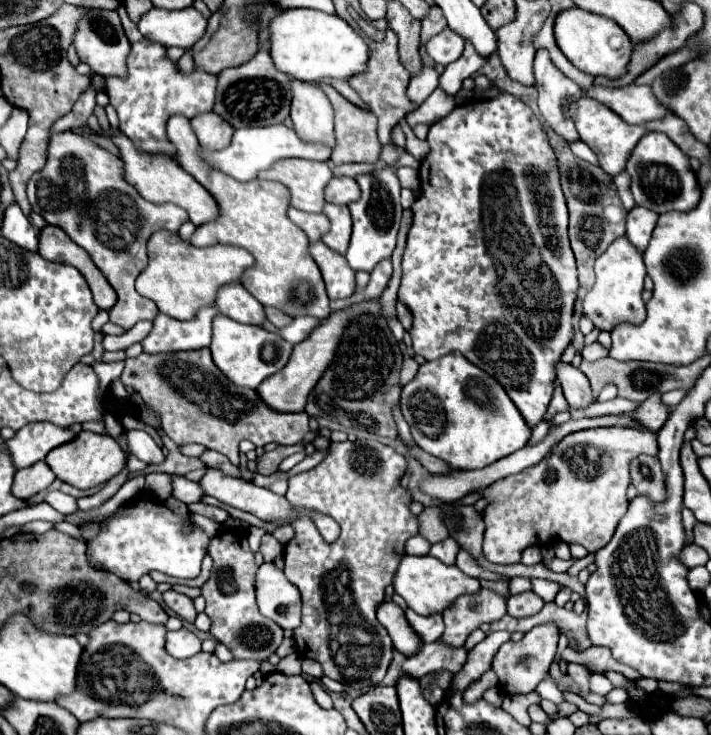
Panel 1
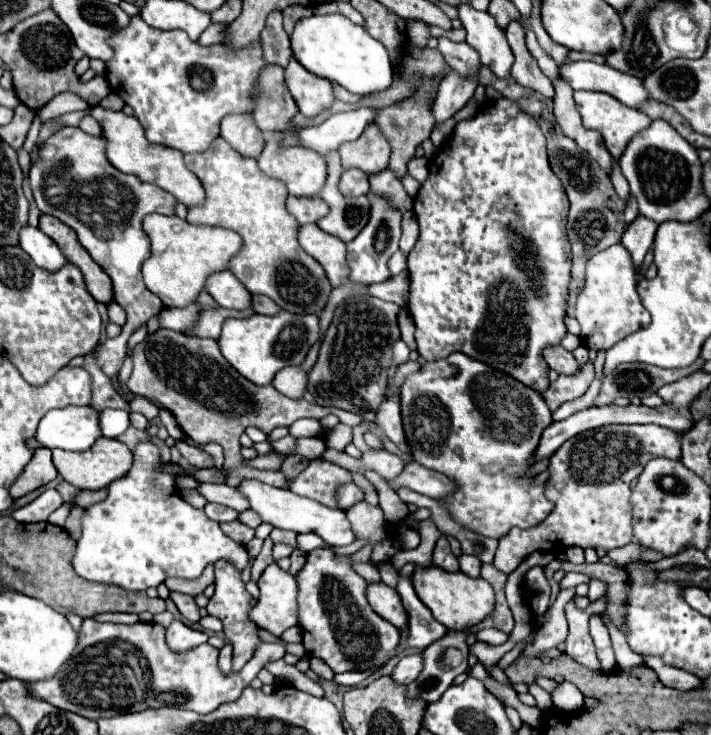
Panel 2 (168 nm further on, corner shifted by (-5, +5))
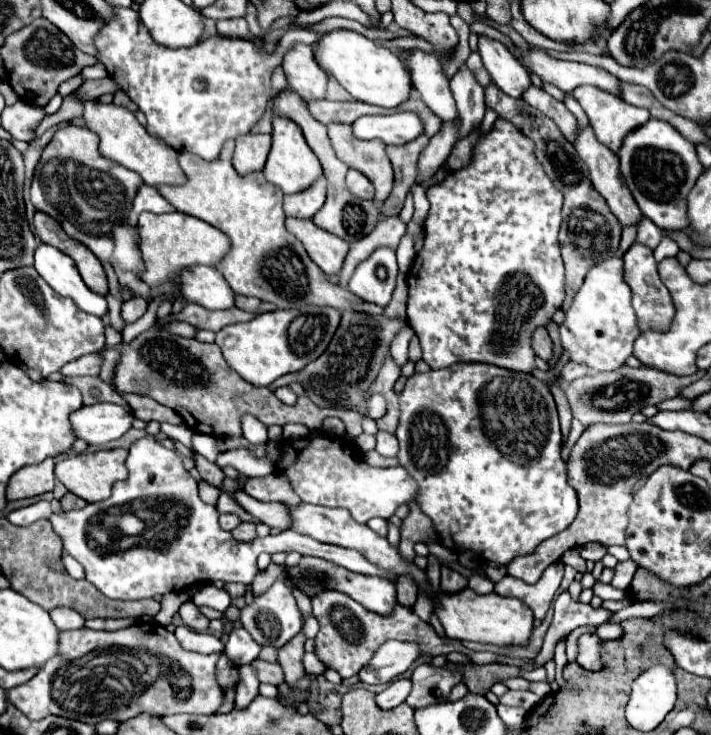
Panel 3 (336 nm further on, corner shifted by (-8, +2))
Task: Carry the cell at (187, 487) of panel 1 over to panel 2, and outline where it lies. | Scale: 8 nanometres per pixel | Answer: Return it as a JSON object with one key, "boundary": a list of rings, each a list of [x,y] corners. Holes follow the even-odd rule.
{"boundary":[[[200,484],[198,492],[202,496],[206,496],[208,502],[218,502],[218,504],[230,506],[238,512],[244,512],[244,510],[250,508],[248,500],[244,500],[244,496],[240,496],[240,490],[230,488],[226,484]]]}

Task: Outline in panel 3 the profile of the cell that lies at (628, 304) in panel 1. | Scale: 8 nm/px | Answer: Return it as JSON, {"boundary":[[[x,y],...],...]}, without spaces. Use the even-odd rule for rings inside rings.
{"boundary":[[[611,257],[593,265],[581,289],[575,293],[571,307],[565,313],[565,323],[559,325],[563,349],[571,353],[571,361],[585,363],[593,371],[613,371],[625,363],[633,351],[633,341],[639,337],[639,319],[631,305],[631,289],[625,283],[623,259]]]}

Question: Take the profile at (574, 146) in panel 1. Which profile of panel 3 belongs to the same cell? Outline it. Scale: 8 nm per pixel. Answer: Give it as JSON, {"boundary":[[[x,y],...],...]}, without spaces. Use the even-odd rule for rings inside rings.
{"boundary":[[[641,217],[637,225],[637,241],[655,249],[661,239],[663,239],[663,231],[659,231],[659,227],[655,227],[647,217]]]}

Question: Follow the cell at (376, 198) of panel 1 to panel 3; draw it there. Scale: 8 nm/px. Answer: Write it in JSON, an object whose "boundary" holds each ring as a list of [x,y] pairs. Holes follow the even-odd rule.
{"boundary":[[[391,247],[375,249],[365,261],[361,261],[349,279],[349,291],[365,301],[387,305],[395,289],[397,259]]]}

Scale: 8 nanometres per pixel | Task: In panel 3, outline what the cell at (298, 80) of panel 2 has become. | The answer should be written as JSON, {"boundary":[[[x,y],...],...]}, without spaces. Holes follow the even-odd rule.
{"boundary":[[[297,43],[283,57],[285,77],[291,89],[299,93],[303,101],[325,99],[327,93],[327,73],[315,63],[313,47]]]}

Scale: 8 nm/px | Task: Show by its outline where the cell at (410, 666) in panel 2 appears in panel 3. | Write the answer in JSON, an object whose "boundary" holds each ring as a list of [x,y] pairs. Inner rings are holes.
{"boundary":[[[407,677],[395,679],[385,691],[381,691],[381,693],[377,695],[379,707],[383,707],[383,709],[397,707],[399,703],[403,703],[403,701],[407,699],[409,691],[411,691],[411,679],[407,679]]]}

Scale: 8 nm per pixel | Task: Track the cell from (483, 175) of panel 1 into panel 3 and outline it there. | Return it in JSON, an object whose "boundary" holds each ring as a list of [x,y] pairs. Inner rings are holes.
{"boundary":[[[497,119],[489,133],[479,137],[475,149],[471,151],[471,161],[453,173],[449,173],[441,183],[427,187],[427,199],[431,203],[429,215],[425,219],[425,241],[423,249],[415,255],[411,271],[407,275],[409,297],[407,297],[407,323],[417,333],[423,349],[423,361],[431,369],[443,369],[459,361],[481,361],[497,367],[505,367],[511,371],[533,373],[535,365],[535,351],[531,347],[531,337],[535,329],[547,327],[553,319],[555,311],[561,309],[565,299],[565,269],[559,249],[559,227],[561,227],[561,209],[563,209],[563,193],[553,185],[553,181],[545,175],[543,165],[535,155],[535,143],[527,135],[523,135],[511,121]]]}

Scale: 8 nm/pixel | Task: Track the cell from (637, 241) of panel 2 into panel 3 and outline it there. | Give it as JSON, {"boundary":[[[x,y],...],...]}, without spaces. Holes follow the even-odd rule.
{"boundary":[[[633,243],[627,249],[627,253],[623,255],[623,261],[625,261],[625,281],[633,293],[633,307],[639,317],[641,331],[647,331],[647,329],[667,331],[671,317],[673,317],[673,303],[671,303],[671,297],[657,275],[657,263],[653,259],[653,251],[643,243]]]}

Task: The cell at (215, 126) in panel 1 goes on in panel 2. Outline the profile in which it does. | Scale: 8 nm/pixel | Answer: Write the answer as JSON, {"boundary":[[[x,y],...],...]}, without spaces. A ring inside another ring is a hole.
{"boundary":[[[234,114],[222,120],[222,134],[220,134],[236,152],[244,158],[258,158],[264,150],[264,134],[254,124],[252,116]]]}

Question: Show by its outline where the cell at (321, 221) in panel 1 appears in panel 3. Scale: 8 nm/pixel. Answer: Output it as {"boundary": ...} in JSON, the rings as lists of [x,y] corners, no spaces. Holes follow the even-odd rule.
{"boundary":[[[325,177],[319,179],[319,183],[313,183],[307,191],[285,195],[283,211],[287,217],[299,217],[299,219],[313,219],[313,215],[323,207],[325,199]]]}

